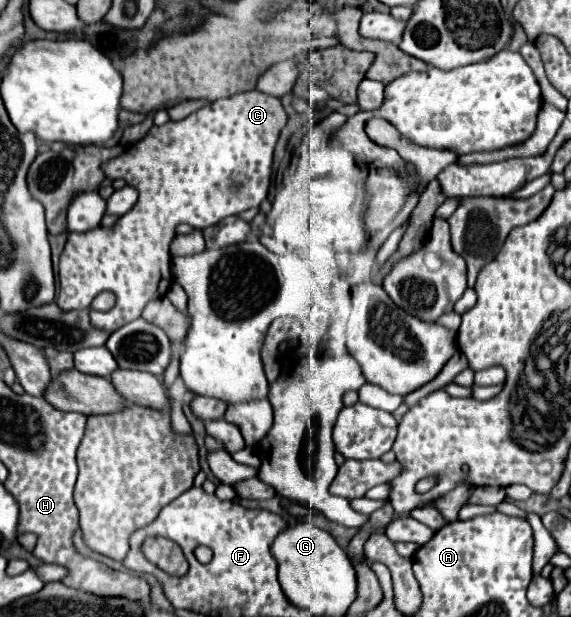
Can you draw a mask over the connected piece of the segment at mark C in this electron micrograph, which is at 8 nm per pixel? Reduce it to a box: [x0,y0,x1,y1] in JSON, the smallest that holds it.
[56,89,288,333]

